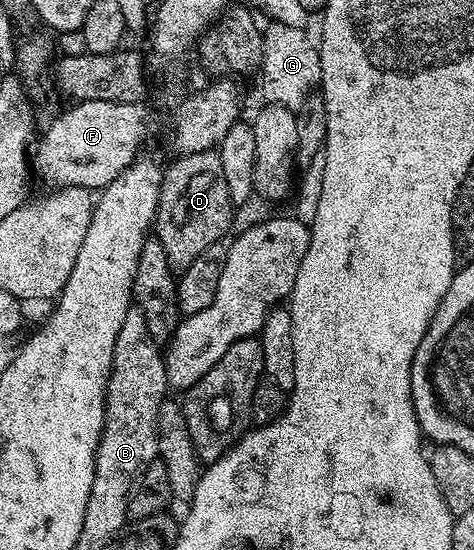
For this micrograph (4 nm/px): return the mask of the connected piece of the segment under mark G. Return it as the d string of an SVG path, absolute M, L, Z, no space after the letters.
M269 22L263 28L263 61L260 68L260 87L264 97L265 104L283 106L288 110L295 112L304 105L306 97L311 93L320 81L321 77L321 59L317 44L306 35L304 29L289 27L288 25Z

